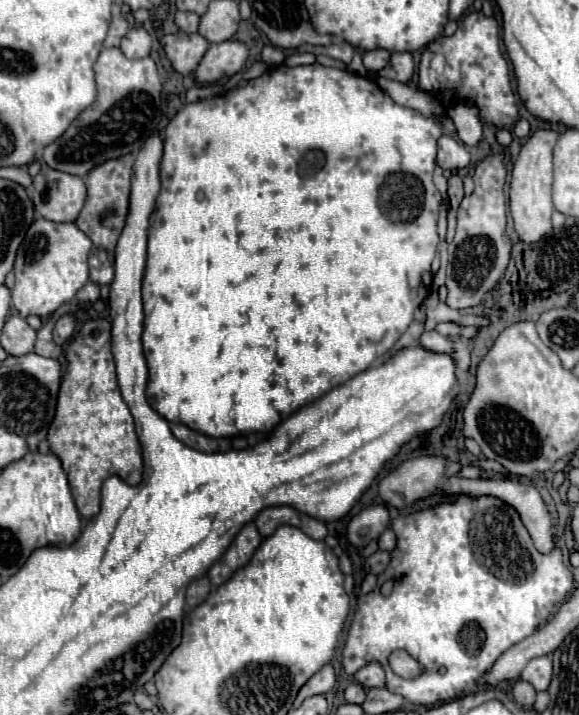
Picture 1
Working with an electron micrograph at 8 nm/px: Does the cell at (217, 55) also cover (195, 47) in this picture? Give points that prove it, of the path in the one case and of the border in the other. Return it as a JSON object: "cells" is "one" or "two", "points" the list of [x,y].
{"cells":"two","points":[[193,75],[195,69],[197,69],[199,63],[202,61],[202,58],[205,56],[205,53],[208,51],[210,44]]}

